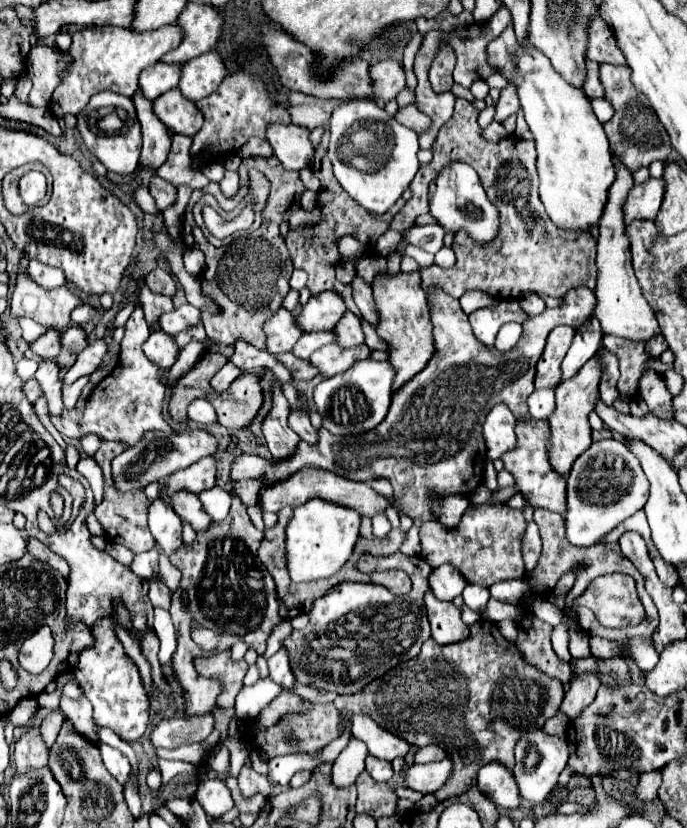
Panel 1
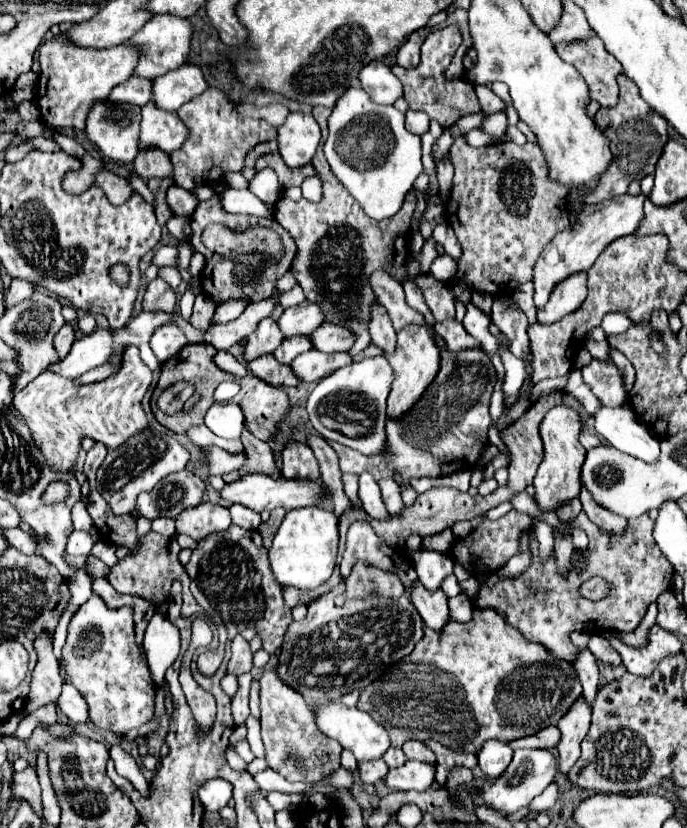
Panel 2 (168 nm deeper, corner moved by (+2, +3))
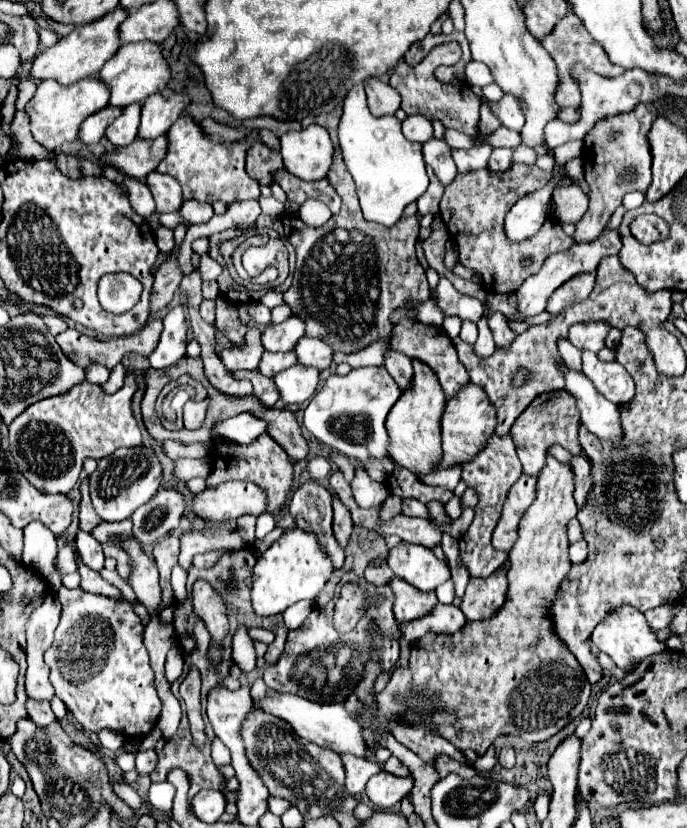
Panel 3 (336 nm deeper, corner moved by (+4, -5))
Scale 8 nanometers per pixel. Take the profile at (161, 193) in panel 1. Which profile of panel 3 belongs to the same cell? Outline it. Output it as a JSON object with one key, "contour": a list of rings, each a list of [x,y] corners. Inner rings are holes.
{"contour":[[[186,200],[180,208],[180,216],[190,224],[202,224],[214,216],[214,210],[210,204],[202,204],[198,200]]]}

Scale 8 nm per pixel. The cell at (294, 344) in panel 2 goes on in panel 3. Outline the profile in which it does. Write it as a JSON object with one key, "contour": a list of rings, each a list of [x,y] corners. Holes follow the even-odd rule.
{"contour":[[[264,352],[258,370],[260,370],[264,376],[272,378],[276,372],[282,372],[284,368],[290,368],[290,366],[294,366],[294,364],[296,364],[296,354],[294,354],[294,352],[286,352],[286,354],[280,354],[280,352],[278,352],[278,354]]]}

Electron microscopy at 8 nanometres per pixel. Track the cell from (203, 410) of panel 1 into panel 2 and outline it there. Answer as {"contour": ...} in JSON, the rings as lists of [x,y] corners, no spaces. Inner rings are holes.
{"contour":[[[212,404],[206,412],[204,424],[222,438],[240,438],[244,430],[244,416],[236,404]]]}

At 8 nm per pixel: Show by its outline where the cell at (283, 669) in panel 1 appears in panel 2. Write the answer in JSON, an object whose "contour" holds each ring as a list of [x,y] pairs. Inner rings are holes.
{"contour":[[[266,670],[260,678],[260,708],[266,762],[288,782],[316,782],[340,766],[342,746],[318,730],[312,706],[294,688],[286,686],[276,670]]]}

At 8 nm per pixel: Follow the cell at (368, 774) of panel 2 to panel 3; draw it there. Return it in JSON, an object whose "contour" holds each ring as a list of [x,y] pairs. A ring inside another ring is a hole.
{"contour":[[[342,754],[342,762],[344,762],[344,770],[346,770],[346,788],[354,796],[358,796],[364,790],[370,776],[374,776],[382,770],[376,762],[368,760],[368,758],[362,760],[352,754]]]}

